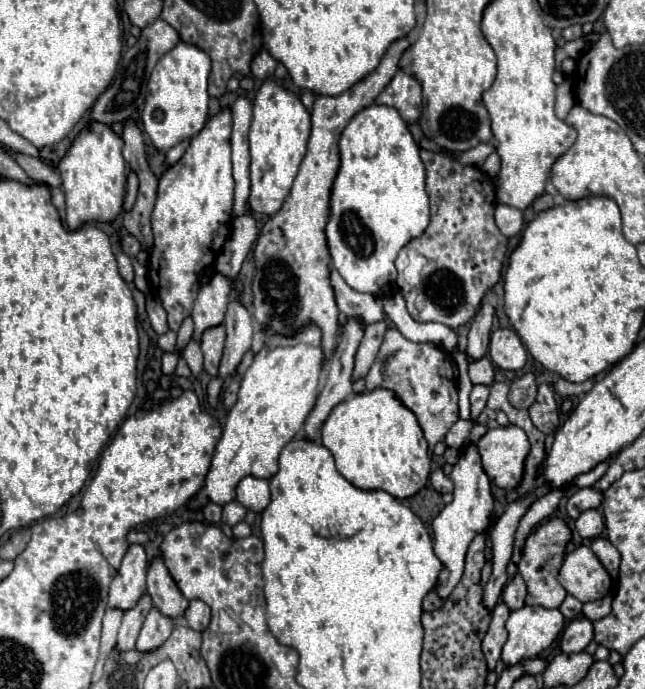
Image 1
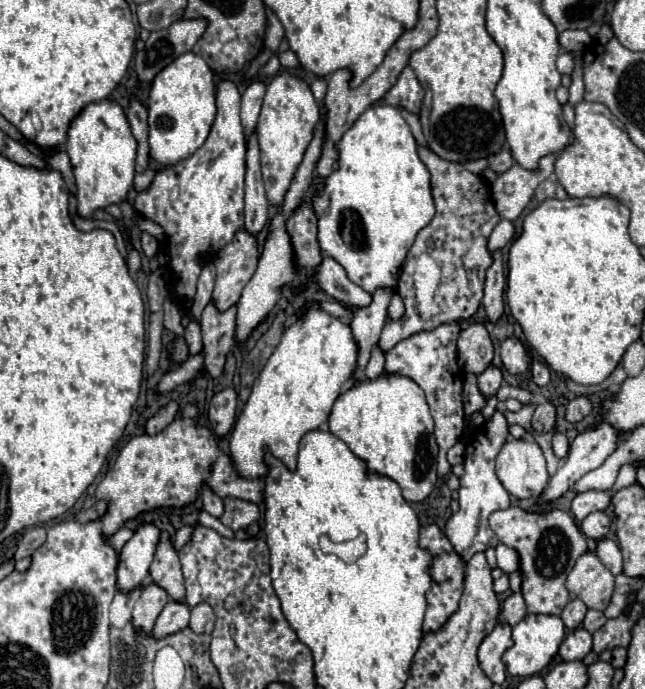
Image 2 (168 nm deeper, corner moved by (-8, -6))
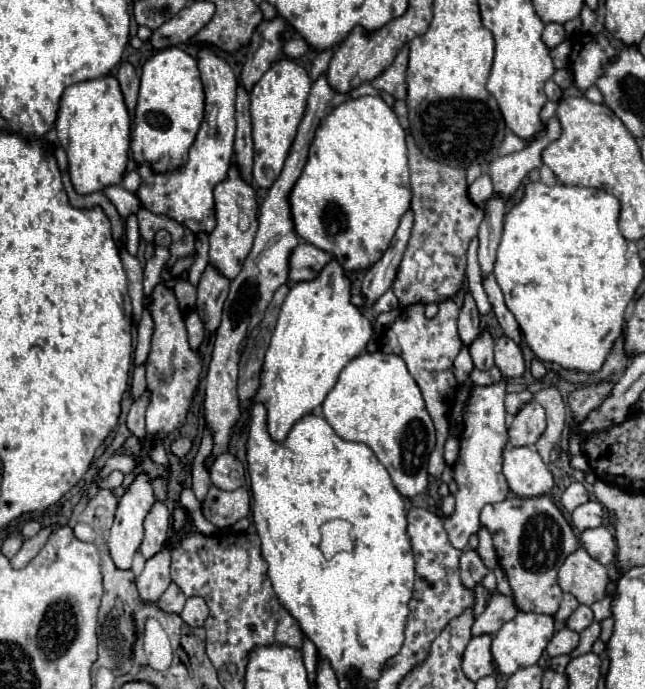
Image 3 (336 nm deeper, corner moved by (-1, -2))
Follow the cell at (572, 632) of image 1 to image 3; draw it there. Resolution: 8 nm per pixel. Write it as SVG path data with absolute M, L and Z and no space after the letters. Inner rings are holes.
M561 628L559 632L555 632L551 642L547 644L547 654L551 658L561 654L571 654L577 648L577 644L579 644L579 634L569 628Z

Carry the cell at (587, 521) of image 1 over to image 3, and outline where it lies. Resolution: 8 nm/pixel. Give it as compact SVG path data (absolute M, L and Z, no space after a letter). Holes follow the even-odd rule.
M585 502L573 510L573 524L579 532L601 526L603 520L603 506L599 502Z

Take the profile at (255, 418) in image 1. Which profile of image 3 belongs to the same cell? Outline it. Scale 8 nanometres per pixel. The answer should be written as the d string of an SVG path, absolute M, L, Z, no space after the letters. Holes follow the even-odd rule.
M331 260L315 280L291 288L265 352L261 386L251 400L267 408L267 432L275 442L283 442L295 422L323 404L341 368L365 350L371 336L371 320L349 302L349 280L337 260Z

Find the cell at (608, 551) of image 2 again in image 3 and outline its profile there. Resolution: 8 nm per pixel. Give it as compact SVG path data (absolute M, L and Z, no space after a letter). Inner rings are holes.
M605 526L585 530L581 534L581 542L583 542L583 548L603 566L607 566L615 560L615 548L617 548L615 538Z

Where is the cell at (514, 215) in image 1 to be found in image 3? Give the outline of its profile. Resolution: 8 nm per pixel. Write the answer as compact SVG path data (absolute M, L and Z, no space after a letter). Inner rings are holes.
M473 238L469 244L469 252L467 252L467 286L471 296L477 302L477 308L481 314L487 314L491 310L491 304L487 300L487 294L483 290L483 280L481 280L481 270L479 270L479 262L477 262L477 248L479 248L479 240Z

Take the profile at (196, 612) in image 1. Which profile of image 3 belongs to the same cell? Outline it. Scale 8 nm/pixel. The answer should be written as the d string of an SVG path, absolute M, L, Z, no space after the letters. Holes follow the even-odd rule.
M199 596L187 598L187 604L181 612L181 618L185 624L189 624L191 628L201 628L205 624L207 616L209 616L209 608L203 598L199 598Z

